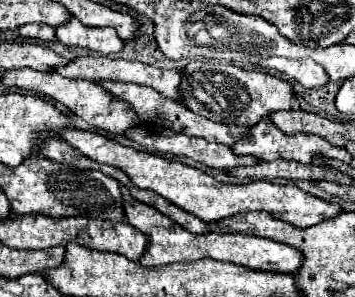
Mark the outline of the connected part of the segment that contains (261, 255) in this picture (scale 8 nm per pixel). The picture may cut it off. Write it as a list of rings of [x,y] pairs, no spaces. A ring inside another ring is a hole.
[[[123,187],[123,205],[127,213],[127,221],[141,229],[149,237],[149,249],[143,255],[143,261],[139,261],[145,267],[161,267],[169,263],[181,263],[181,261],[199,261],[203,257],[211,257],[217,261],[229,261],[237,265],[245,265],[251,269],[261,269],[261,271],[275,271],[275,273],[297,273],[297,269],[303,263],[303,253],[299,249],[293,249],[291,245],[277,243],[265,237],[255,237],[255,235],[223,235],[223,233],[209,233],[209,235],[193,235],[187,229],[183,229],[179,223],[171,221],[167,215],[159,213],[147,203],[139,203],[137,199],[131,197],[129,189]]]

